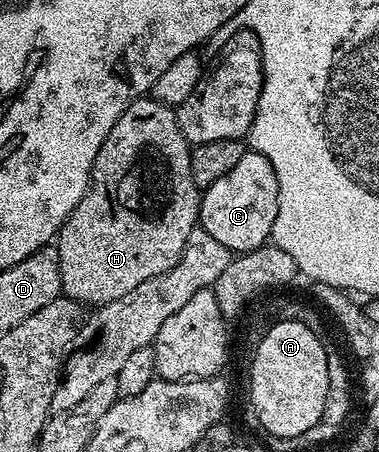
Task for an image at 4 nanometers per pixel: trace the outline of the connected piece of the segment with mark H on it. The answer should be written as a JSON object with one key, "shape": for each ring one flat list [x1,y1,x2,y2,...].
{"shape":[[154,98,135,100,129,106,129,110,125,110,125,114,121,114,121,118,117,118,117,122,113,126,113,130,109,130,105,142,101,142,101,150,97,150,97,154,94,156,95,165,91,167,91,182,87,186,87,192,81,198,81,202,77,202,77,206,69,214,67,221,59,227,57,247,61,262,62,295,67,296,70,300,76,300,78,304,84,306,92,306,91,304,102,306,109,302,117,302,117,298,125,298,125,294,129,294,129,290,137,290,137,286,141,286,141,282,145,282,149,278,157,278,157,274,165,274,169,270,173,270,173,266,177,266,177,262,185,250,185,242,189,238,189,234,199,223,201,190,193,182,191,149,192,145,187,143,178,128,176,109,172,105,163,104]]}

